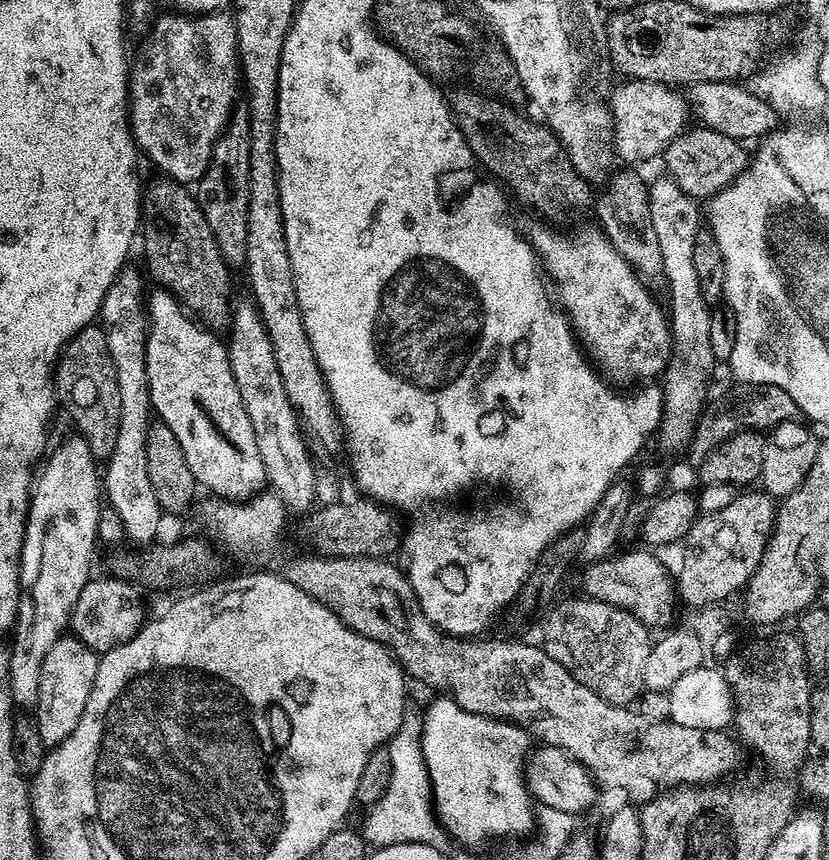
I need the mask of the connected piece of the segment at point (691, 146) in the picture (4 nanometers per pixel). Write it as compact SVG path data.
M696 128L685 131L680 134L676 139L671 141L668 147L668 157L670 156L670 169L669 173L678 183L680 188L687 194L697 200L706 200L713 195L719 193L721 190L728 188L740 178L750 166L750 159L744 150L745 145L741 141L737 141L732 137L720 134L716 128Z

